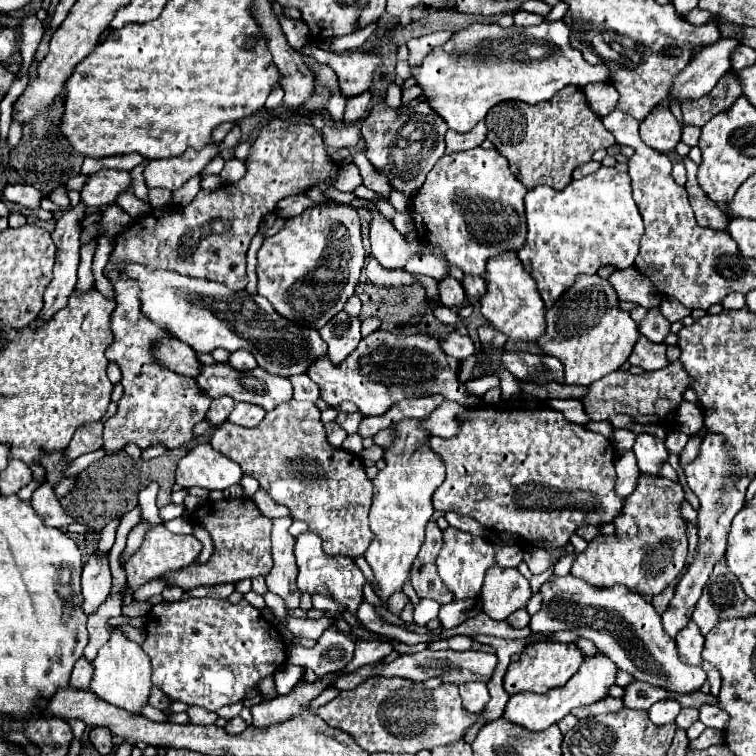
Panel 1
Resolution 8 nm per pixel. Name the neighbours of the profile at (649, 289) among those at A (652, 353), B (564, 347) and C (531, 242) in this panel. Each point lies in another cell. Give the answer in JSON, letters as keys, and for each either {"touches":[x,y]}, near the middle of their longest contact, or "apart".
{"A":"apart","B":{"touches":[613,289]},"C":{"touches":[625,268]}}

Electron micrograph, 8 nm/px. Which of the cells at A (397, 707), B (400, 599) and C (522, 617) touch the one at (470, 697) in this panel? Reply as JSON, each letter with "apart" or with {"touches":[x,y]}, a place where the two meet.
{"A":{"touches":[462,705]},"B":"apart","C":"apart"}

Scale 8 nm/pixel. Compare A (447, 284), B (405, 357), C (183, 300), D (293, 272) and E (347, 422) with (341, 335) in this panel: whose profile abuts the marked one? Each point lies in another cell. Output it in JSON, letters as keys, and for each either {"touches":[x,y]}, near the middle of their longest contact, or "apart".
{"A":"apart","B":{"touches":[345,356]},"C":{"touches":[323,341]},"D":{"touches":[330,319]},"E":"apart"}

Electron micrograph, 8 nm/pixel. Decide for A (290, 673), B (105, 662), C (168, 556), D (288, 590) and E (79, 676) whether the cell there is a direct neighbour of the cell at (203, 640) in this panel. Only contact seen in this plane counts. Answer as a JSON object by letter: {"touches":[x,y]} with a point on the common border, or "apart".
{"A":{"touches":[279,667]},"B":{"touches":[150,663]},"C":"apart","D":"apart","E":"apart"}

